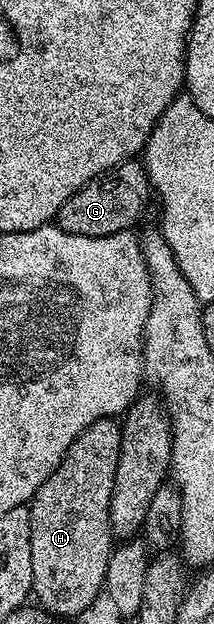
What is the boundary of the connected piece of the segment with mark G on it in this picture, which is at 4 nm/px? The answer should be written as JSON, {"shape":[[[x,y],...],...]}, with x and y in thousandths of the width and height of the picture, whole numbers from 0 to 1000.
{"shape":[[[645,256],[570,260],[528,272],[430,285],[411,296],[379,298],[280,333],[262,359],[299,372],[355,378],[523,378],[626,364],[659,353],[701,317],[710,324],[701,282],[678,264]]]}

